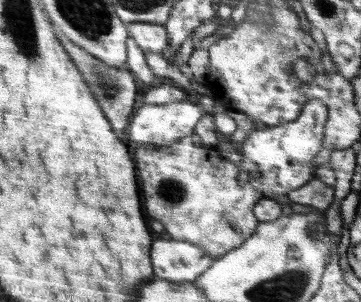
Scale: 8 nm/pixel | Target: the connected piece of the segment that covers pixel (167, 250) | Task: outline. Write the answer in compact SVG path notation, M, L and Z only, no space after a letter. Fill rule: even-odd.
M156 240L152 244L152 268L156 268L156 277L175 283L192 283L208 267L212 266L212 256L200 245L190 241Z

